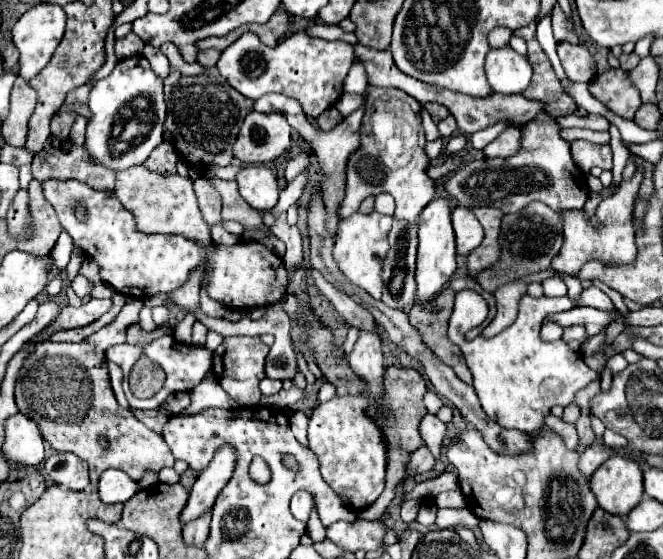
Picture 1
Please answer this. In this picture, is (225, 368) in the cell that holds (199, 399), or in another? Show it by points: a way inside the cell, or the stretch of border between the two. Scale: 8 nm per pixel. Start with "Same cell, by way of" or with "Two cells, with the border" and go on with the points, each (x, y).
Two cells, with the border (212, 374), (217, 378), (218, 384), (230, 395), (230, 398), (233, 398), (235, 400), (235, 403), (237, 403), (237, 405), (239, 405), (240, 408)

